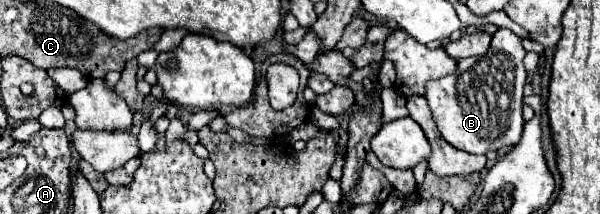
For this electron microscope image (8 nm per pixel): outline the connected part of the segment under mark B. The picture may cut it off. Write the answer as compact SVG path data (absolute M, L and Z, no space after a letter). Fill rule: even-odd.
M498 29L492 35L490 49L480 57L458 61L454 75L446 75L426 83L424 97L436 121L440 135L456 149L484 155L490 149L502 149L520 141L522 119L522 89L526 83L524 47L510 29Z

